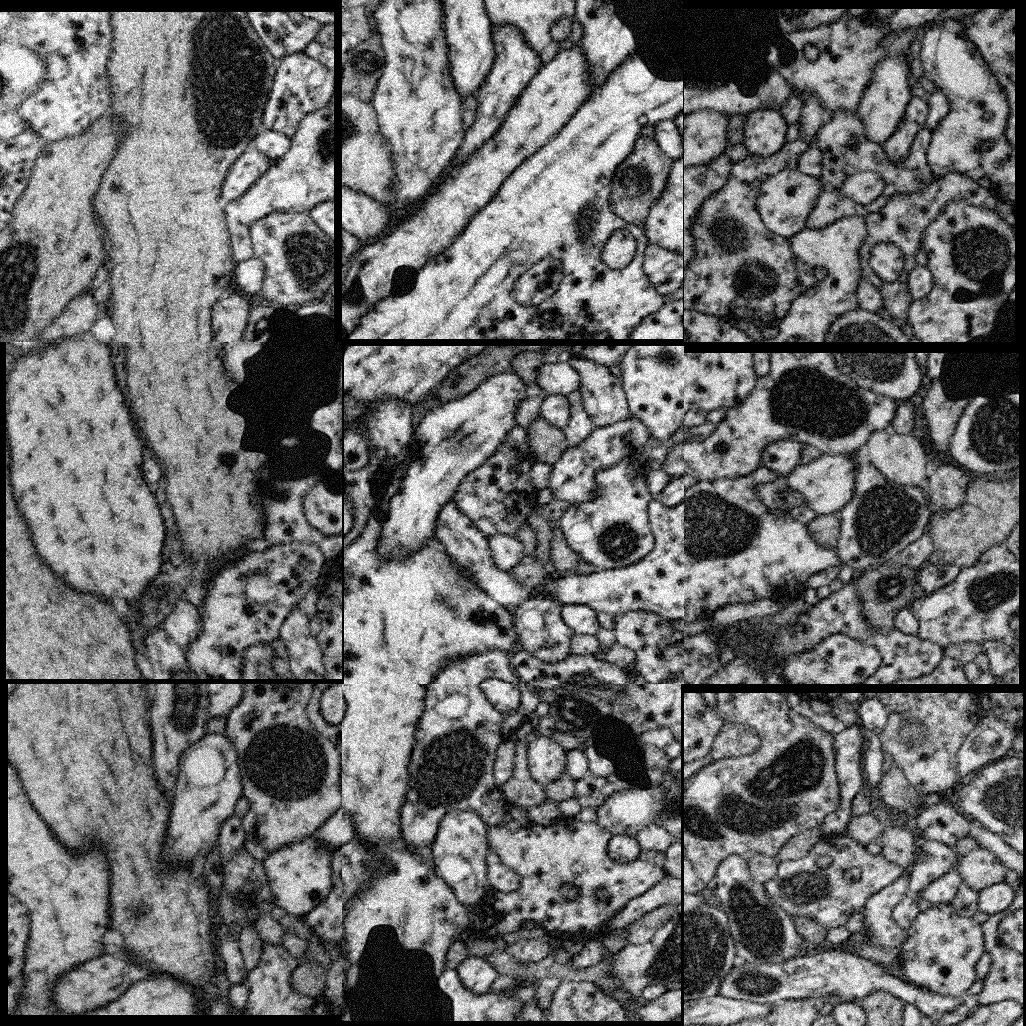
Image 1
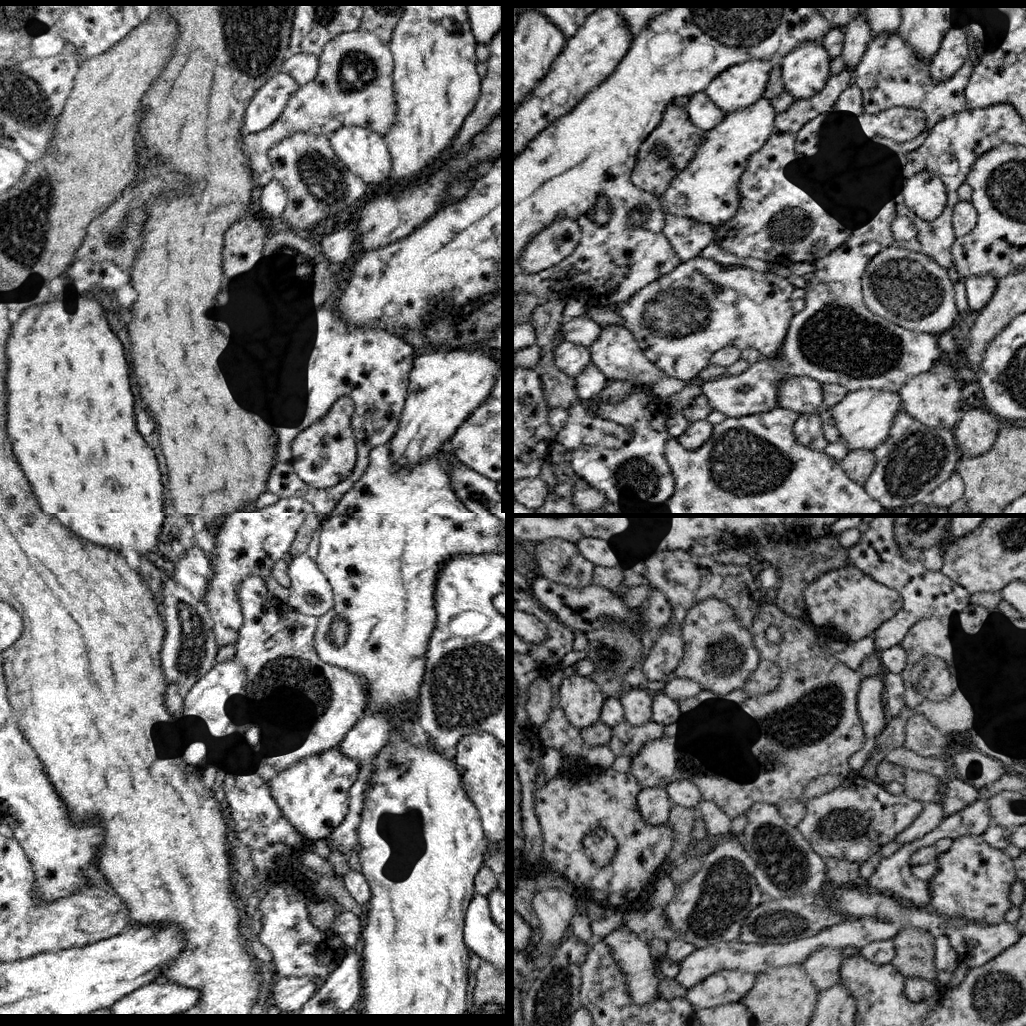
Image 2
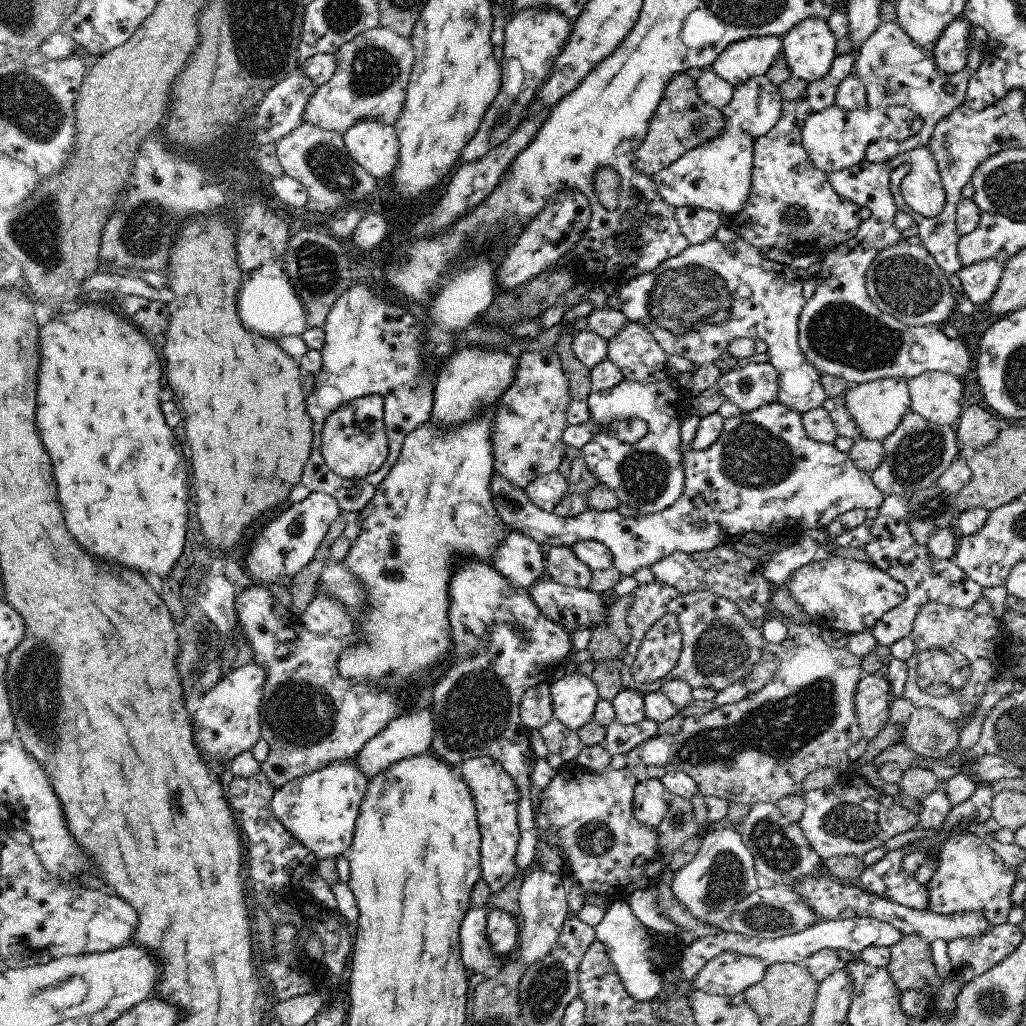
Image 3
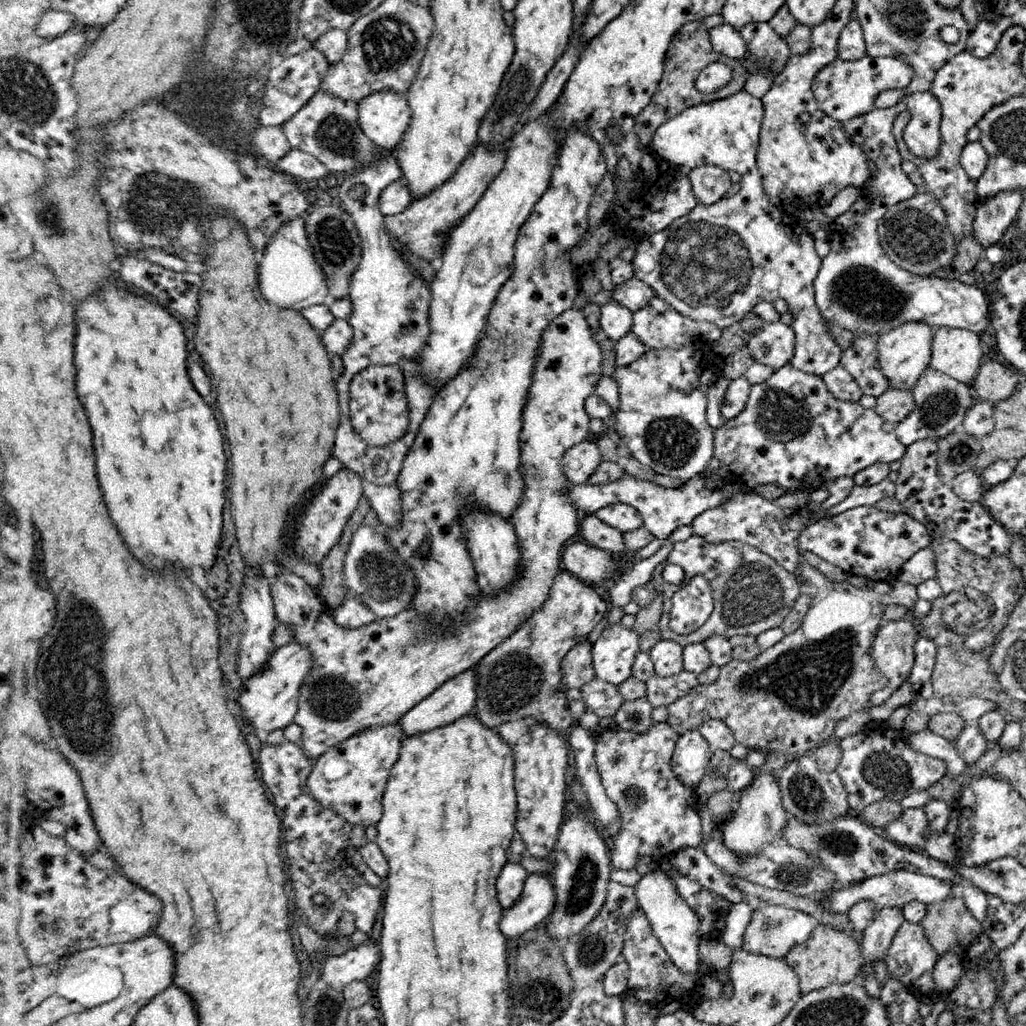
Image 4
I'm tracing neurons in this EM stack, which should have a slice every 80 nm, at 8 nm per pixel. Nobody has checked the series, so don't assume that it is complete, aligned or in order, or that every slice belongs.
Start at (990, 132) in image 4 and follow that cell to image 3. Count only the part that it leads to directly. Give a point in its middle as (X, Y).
(1020, 196)

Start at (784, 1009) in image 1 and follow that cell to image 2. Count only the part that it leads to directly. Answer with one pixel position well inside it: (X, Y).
(824, 965)

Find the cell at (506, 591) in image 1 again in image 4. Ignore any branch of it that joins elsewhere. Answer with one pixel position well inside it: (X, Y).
(793, 434)

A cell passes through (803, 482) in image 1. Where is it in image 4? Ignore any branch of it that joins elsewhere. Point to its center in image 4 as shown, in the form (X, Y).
(905, 354)

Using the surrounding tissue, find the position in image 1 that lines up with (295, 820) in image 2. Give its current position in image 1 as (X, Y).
(282, 891)

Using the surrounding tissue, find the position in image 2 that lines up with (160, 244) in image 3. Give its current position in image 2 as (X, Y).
(141, 245)

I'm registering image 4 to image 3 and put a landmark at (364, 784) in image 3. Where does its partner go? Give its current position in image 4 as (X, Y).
(397, 760)

